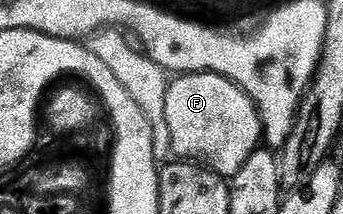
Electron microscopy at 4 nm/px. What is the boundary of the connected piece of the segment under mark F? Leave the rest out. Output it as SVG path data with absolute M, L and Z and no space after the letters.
M185 74L177 77L166 92L166 124L170 128L172 154L177 159L206 166L226 180L237 174L262 142L260 117L244 91L217 74Z

